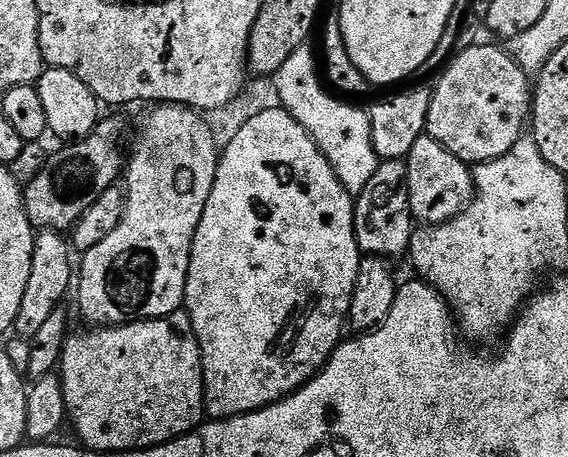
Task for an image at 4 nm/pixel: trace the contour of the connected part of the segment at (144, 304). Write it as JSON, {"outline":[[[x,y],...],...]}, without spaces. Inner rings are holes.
{"outline":[[[182,104],[152,106],[136,128],[136,141],[122,172],[122,191],[126,201],[118,226],[98,246],[83,253],[78,264],[80,312],[92,326],[132,324],[135,320],[157,320],[181,311],[190,270],[190,254],[202,210],[214,190],[221,149],[199,111]]]}

